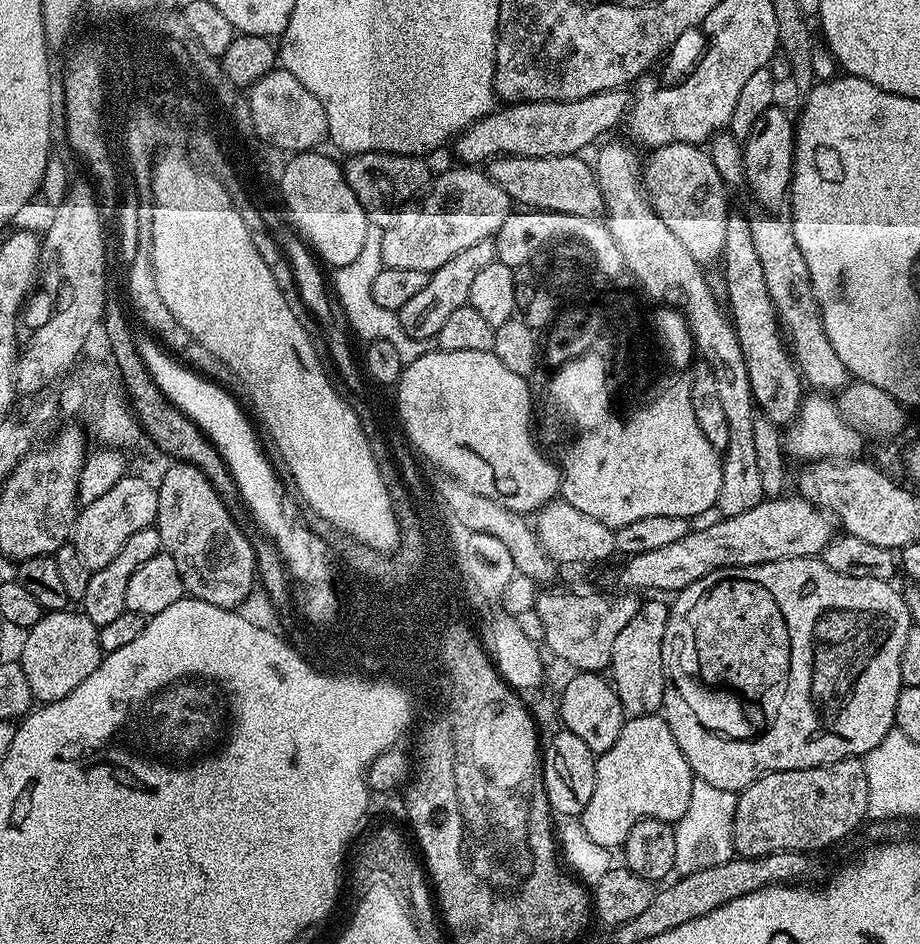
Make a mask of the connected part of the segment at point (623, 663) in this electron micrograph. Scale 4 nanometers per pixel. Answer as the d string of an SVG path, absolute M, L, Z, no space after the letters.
M648 598L641 603L638 614L614 638L614 650L610 665L610 683L616 689L624 707L625 717L654 716L664 706L664 667L662 666L662 638L666 634L666 622L670 611L663 599Z

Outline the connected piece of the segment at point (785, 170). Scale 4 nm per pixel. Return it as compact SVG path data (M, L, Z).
M769 110L750 126L750 134L743 140L742 147L744 150L744 184L746 188L752 191L752 196L761 204L761 209L776 210L780 203L785 203L792 187L792 153L794 151L794 124L784 112Z

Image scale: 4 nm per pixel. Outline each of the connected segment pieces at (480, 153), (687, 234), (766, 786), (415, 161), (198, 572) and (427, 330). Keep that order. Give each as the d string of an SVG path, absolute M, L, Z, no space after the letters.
M615 88L590 94L581 100L531 100L528 104L497 107L455 137L456 156L461 165L484 166L497 156L575 156L587 144L595 145L603 132L625 119L630 107L627 91Z
M667 144L655 149L649 156L652 157L646 160L642 168L642 187L649 204L658 214L658 218L662 218L662 222L666 222L671 232L682 241L682 246L686 246L688 253L694 254L696 261L702 266L708 266L715 260L717 263L724 255L726 222L730 209L727 196L729 193L726 191L724 179L718 174L718 170L714 170L714 162L699 144Z
M851 756L833 764L823 764L802 770L771 772L758 778L736 798L732 847L737 857L765 856L775 852L803 852L816 854L819 848L828 848L844 840L868 814L868 787L863 759Z
M358 152L345 160L348 161L343 161L342 167L350 190L354 190L358 202L362 202L362 210L366 210L369 224L376 224L383 229L392 225L392 217L401 206L407 205L415 197L412 196L415 192L420 194L425 191L430 180L425 161L418 156L399 156L393 152Z
M181 460L169 463L169 468L158 479L158 514L155 528L160 535L160 547L174 558L178 565L178 574L182 574L184 591L193 601L219 608L239 609L240 603L252 592L252 584L257 583L256 555L246 538L246 534L234 522L230 510L222 502L222 498L210 486L210 478L198 470L198 466L190 466Z
M492 238L469 246L467 250L462 250L462 254L454 254L454 258L446 262L446 266L442 266L437 272L429 275L428 285L416 297L410 298L406 306L400 308L398 315L402 322L402 330L406 330L406 334L410 334L410 338L415 340L436 338L446 318L450 318L450 314L454 314L458 306L468 303L470 285L474 283L474 277L481 270L486 270L486 266L497 263L497 260L496 241Z

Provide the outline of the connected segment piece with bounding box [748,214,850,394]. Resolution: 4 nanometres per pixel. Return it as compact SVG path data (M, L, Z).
M776 214L760 215L764 216L748 220L750 238L754 240L754 250L758 250L758 258L762 261L766 290L770 290L772 304L776 307L776 319L786 337L790 355L803 383L812 387L809 389L820 394L835 394L848 387L850 377L846 366L842 366L842 358L834 354L834 348L826 338L820 308L816 305L810 282L810 270L806 270L806 258L802 258L802 250L798 250L798 242L794 242L792 226L787 219L779 220Z

